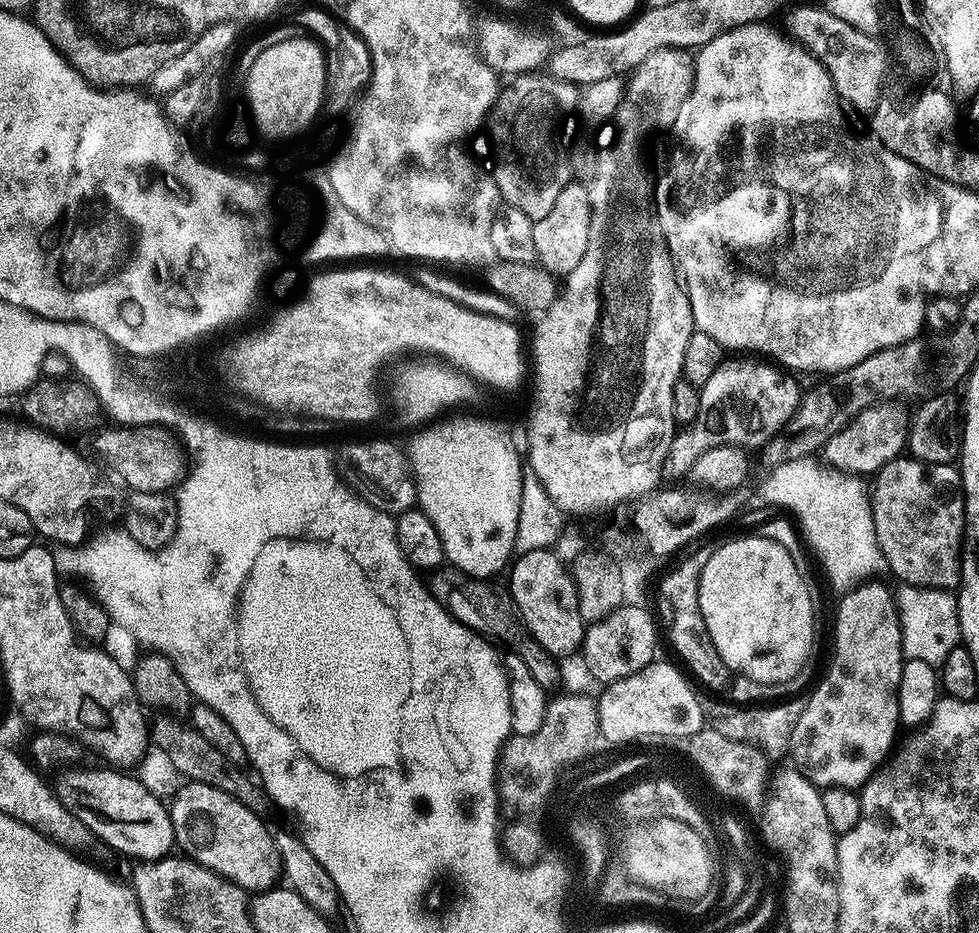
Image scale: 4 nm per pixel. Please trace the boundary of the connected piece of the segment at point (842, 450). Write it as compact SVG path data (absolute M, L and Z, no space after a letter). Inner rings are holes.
M900 400L884 401L862 410L843 428L829 437L824 447L825 459L831 467L852 475L872 476L886 462L897 459L907 447L910 410Z

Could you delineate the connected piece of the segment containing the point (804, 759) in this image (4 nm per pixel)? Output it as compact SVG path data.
M870 582L858 589L843 593L836 608L836 653L832 665L820 685L811 689L808 705L794 726L790 757L806 765L806 779L817 788L850 788L859 790L876 772L879 772L897 741L896 730L901 729L898 710L898 686L905 662L903 634L899 610L893 589Z

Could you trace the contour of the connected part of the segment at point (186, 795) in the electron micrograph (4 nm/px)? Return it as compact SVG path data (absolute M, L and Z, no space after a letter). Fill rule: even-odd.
M184 782L170 800L170 811L175 847L181 848L179 851L187 859L217 872L248 894L277 887L282 869L276 837L272 832L268 833L268 824L238 802L237 798L213 785Z

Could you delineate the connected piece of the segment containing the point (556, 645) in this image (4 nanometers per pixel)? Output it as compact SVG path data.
M543 548L542 550L530 550L521 552L511 561L510 571L507 573L508 584L507 591L512 593L512 600L516 604L520 617L524 619L524 624L530 630L542 647L557 658L565 658L571 652L579 653L584 642L584 629L586 622L578 610L578 590L572 581L572 573L569 565L564 564L555 556L552 548Z

